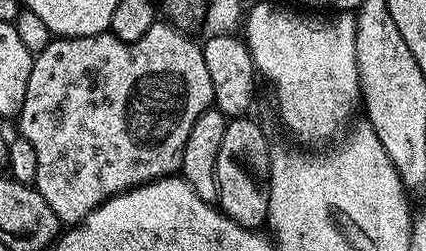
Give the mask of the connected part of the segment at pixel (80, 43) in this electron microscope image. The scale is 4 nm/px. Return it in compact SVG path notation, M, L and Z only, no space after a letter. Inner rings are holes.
M156 21L152 25L152 29L148 29L148 33L144 33L144 37L140 37L135 40L134 43L125 43L124 41L117 39L116 36L109 33L105 35L93 35L92 37L84 37L83 39L68 39L65 37L51 38L50 44L44 48L44 50L37 52L34 55L34 64L32 65L32 73L28 73L28 93L24 93L24 105L22 111L16 116L16 123L18 123L17 130L28 141L32 141L32 149L36 149L36 177L33 181L33 186L40 193L40 197L44 197L44 201L48 201L48 205L52 205L52 213L56 213L56 217L64 225L77 225L83 220L89 218L91 214L102 203L106 203L109 199L116 197L117 195L123 195L126 191L133 191L136 187L143 187L145 183L152 183L155 179L165 179L173 176L175 172L182 166L182 154L184 153L184 145L188 145L188 137L192 133L192 127L196 125L198 118L208 110L211 110L214 102L214 90L212 89L212 77L208 77L208 65L204 65L204 53L201 46L196 42L193 43L193 38L190 38L187 34L179 31L177 27L171 25L166 21Z

